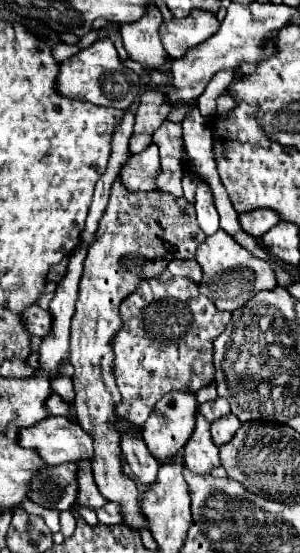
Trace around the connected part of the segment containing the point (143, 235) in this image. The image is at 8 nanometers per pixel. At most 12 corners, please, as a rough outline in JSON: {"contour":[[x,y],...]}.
{"contour":[[117,179],[71,321],[77,423],[125,525],[145,517],[121,469],[111,339],[119,303],[205,233],[195,207]]}

